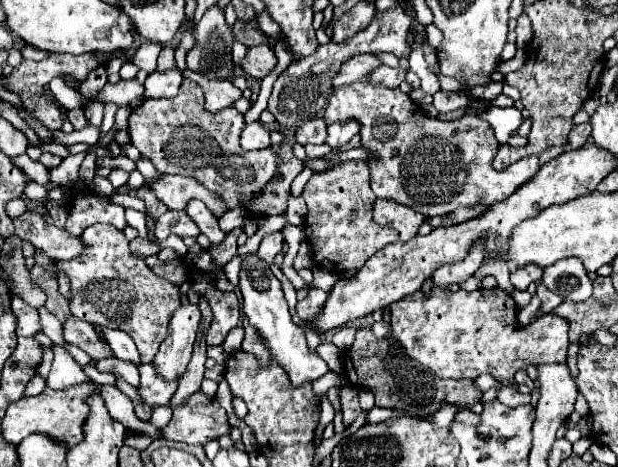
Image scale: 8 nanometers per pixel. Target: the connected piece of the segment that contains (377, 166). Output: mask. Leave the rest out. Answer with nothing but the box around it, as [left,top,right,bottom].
[323,78,539,218]

